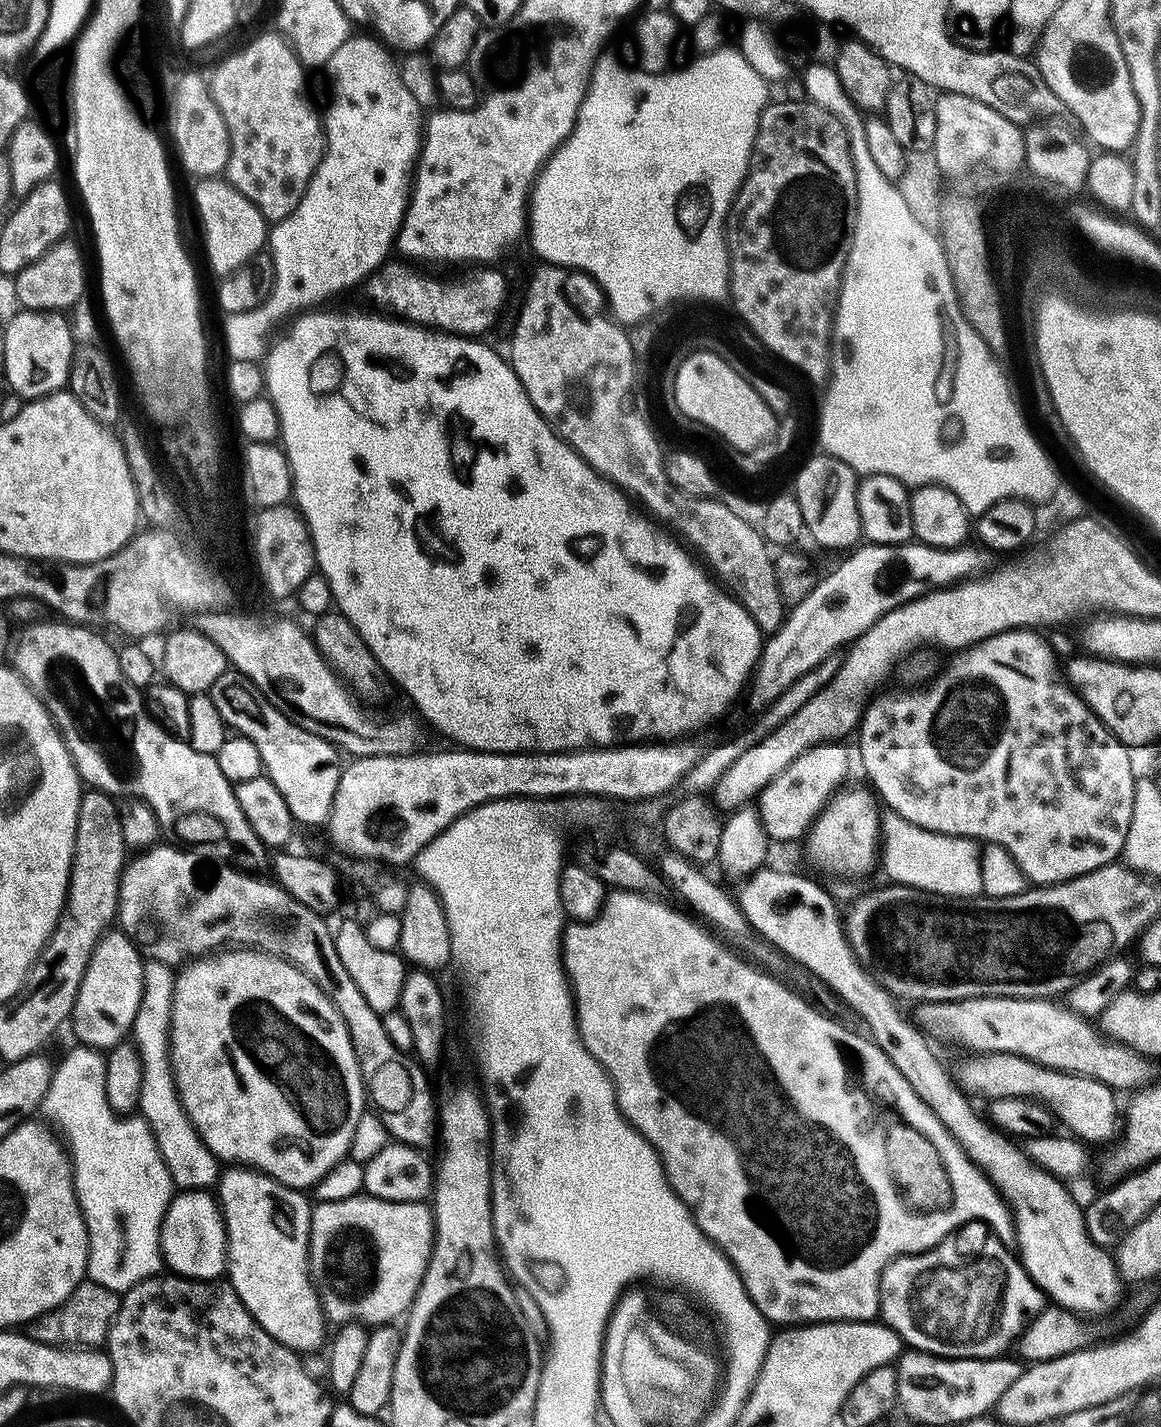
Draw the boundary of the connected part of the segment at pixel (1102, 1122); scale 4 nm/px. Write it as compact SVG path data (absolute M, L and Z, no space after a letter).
M985 1052L969 1056L972 1057L962 1061L960 1069L954 1072L956 1084L965 1093L977 1092L980 1096L988 1096L989 1101L1002 1098L1040 1100L1061 1125L1065 1124L1069 1128L1067 1131L1073 1137L1088 1146L1111 1145L1121 1135L1125 1121L1122 1104L1116 1101L1117 1093L1102 1082L1074 1072L1047 1068L1046 1065L1036 1064L1014 1053Z

